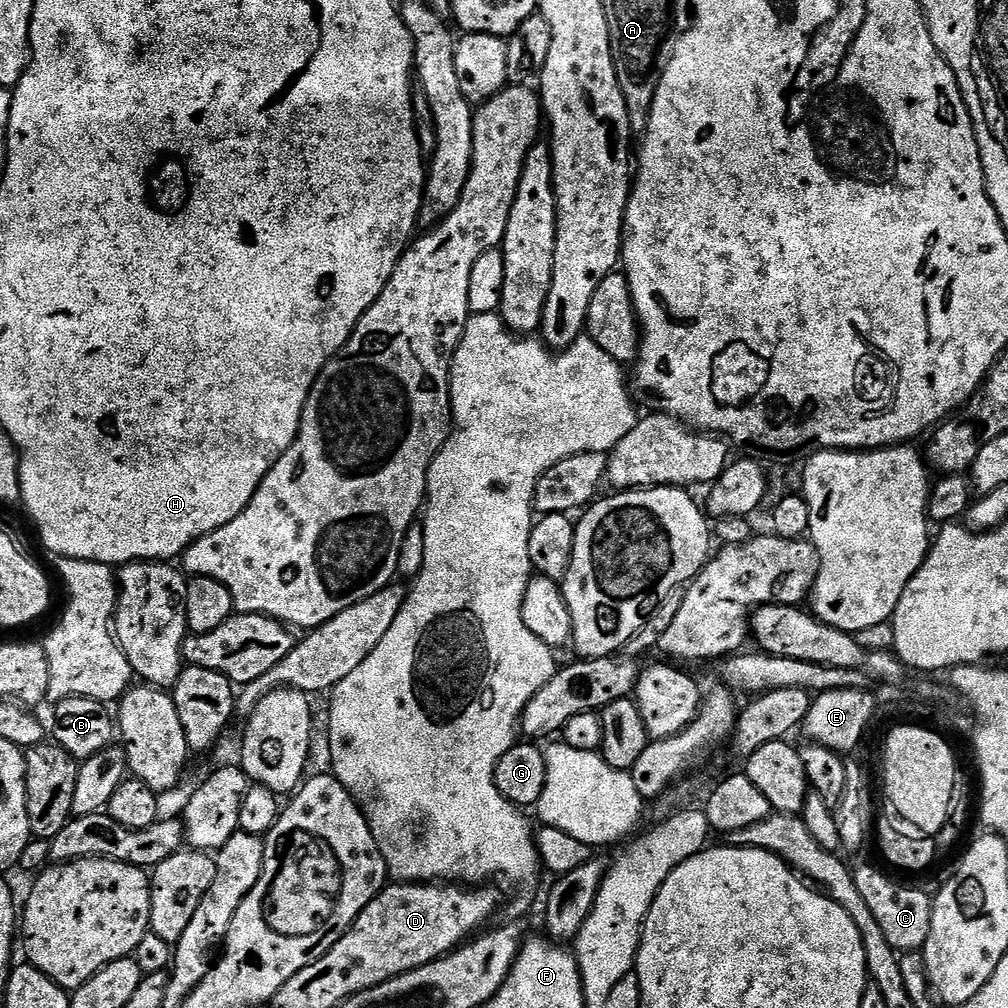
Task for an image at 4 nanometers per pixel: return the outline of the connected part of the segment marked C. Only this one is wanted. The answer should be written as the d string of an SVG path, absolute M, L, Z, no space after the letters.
M872 864L855 865L854 875L866 906L870 906L882 934L886 934L886 942L890 942L890 946L900 954L921 951L926 938L930 938L933 897L927 896L920 888L907 888L906 885L891 880Z

